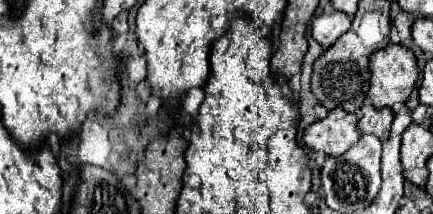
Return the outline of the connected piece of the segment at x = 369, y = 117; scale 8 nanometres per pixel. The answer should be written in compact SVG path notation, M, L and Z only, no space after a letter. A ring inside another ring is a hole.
M366 100L364 106L362 106L362 118L358 122L358 130L360 130L360 134L374 134L376 138L380 138L384 142L388 138L388 134L390 134L392 118L394 118L394 114L392 114L390 108L376 110Z

